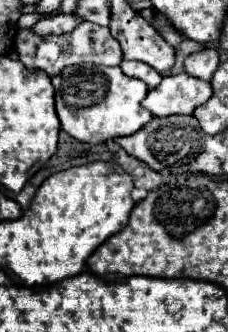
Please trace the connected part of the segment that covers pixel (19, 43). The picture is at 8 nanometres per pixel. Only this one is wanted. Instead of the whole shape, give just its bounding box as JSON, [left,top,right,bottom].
[16,22,122,76]

